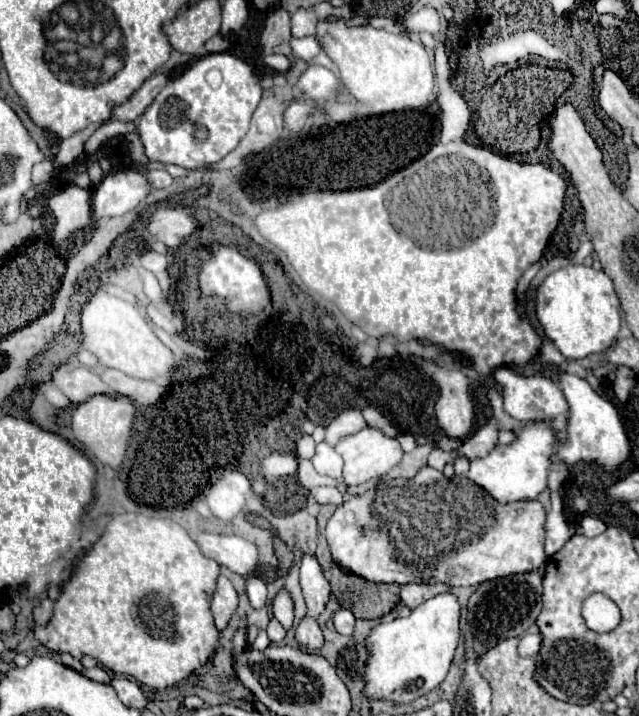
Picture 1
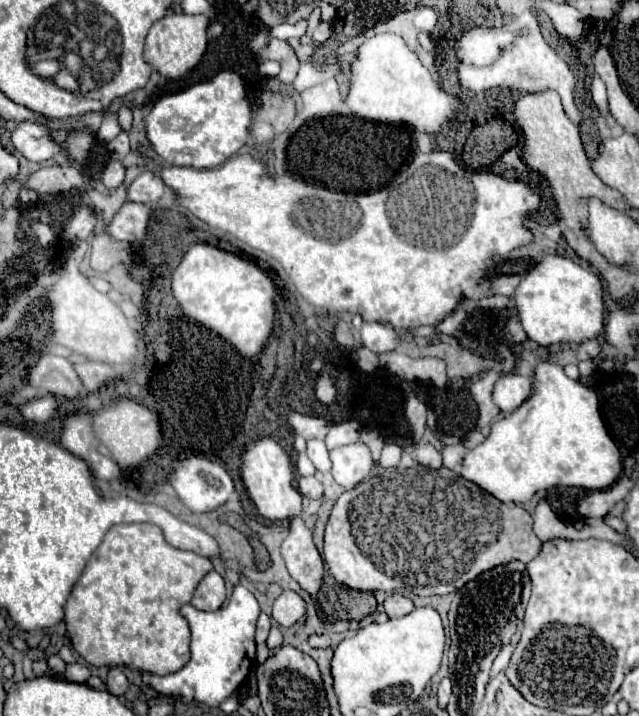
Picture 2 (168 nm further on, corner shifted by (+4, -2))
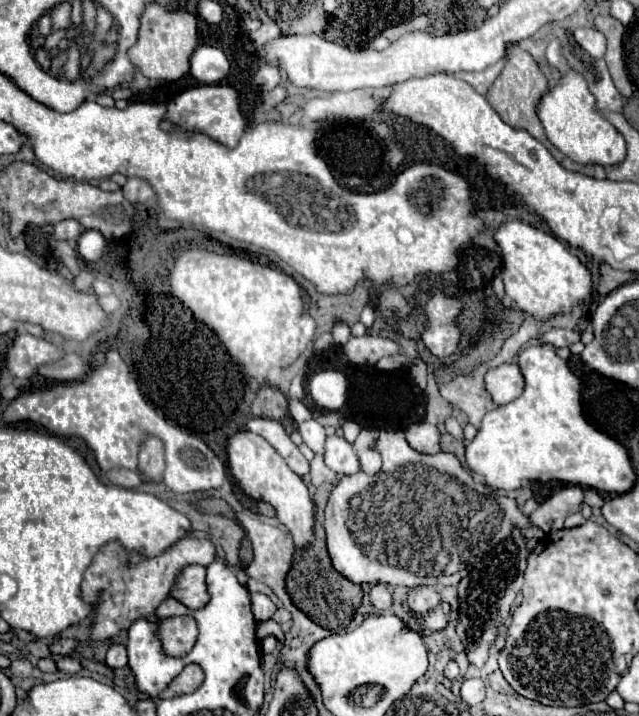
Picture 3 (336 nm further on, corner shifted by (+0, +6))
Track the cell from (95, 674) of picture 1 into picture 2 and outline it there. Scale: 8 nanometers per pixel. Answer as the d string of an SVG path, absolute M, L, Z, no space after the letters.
M75 662L75 664L67 664L67 668L65 668L65 678L71 682L85 682L89 676L91 676L91 672L83 664Z

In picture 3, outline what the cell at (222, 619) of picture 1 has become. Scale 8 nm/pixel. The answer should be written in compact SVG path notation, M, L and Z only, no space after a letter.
M187 566L177 584L171 590L171 596L181 600L185 606L197 610L207 606L209 594L207 594L207 568L205 566Z

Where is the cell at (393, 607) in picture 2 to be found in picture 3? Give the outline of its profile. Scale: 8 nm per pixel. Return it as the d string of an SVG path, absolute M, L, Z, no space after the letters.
M375 584L369 594L371 594L371 602L375 608L389 610L393 606L393 596L391 596L389 588L385 588L385 584Z

